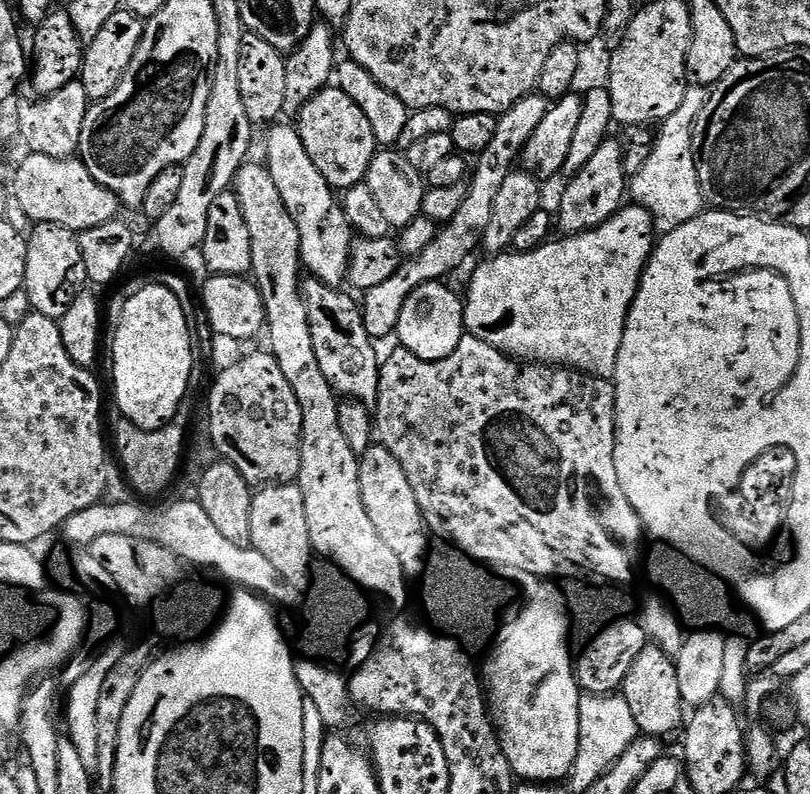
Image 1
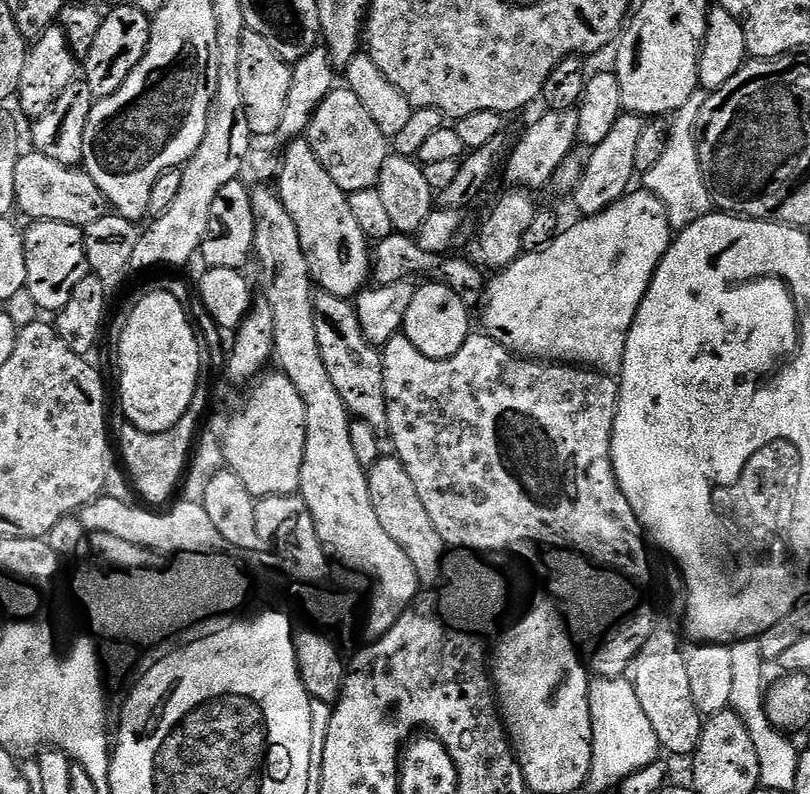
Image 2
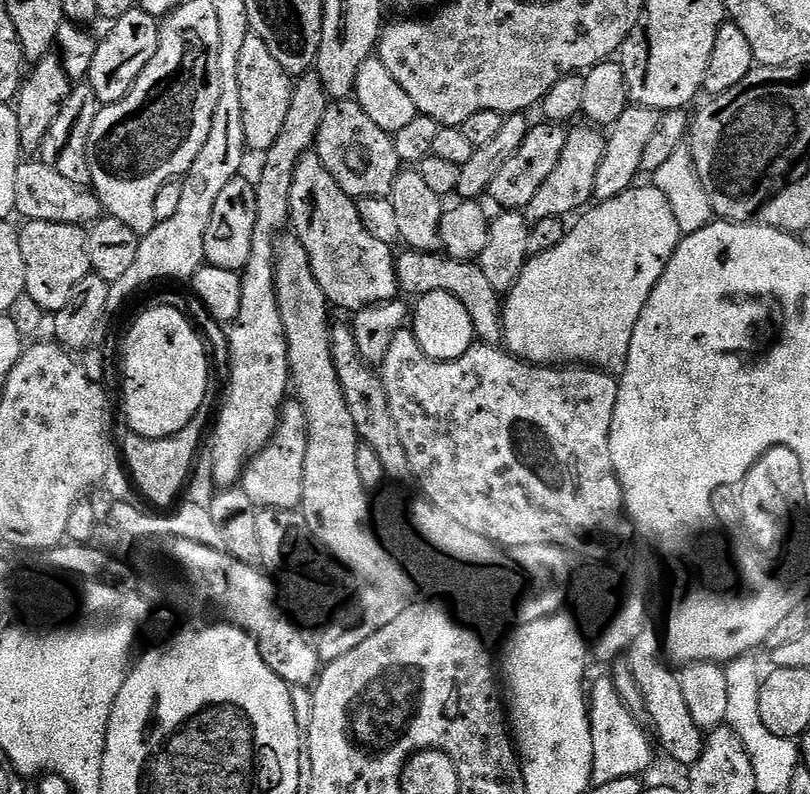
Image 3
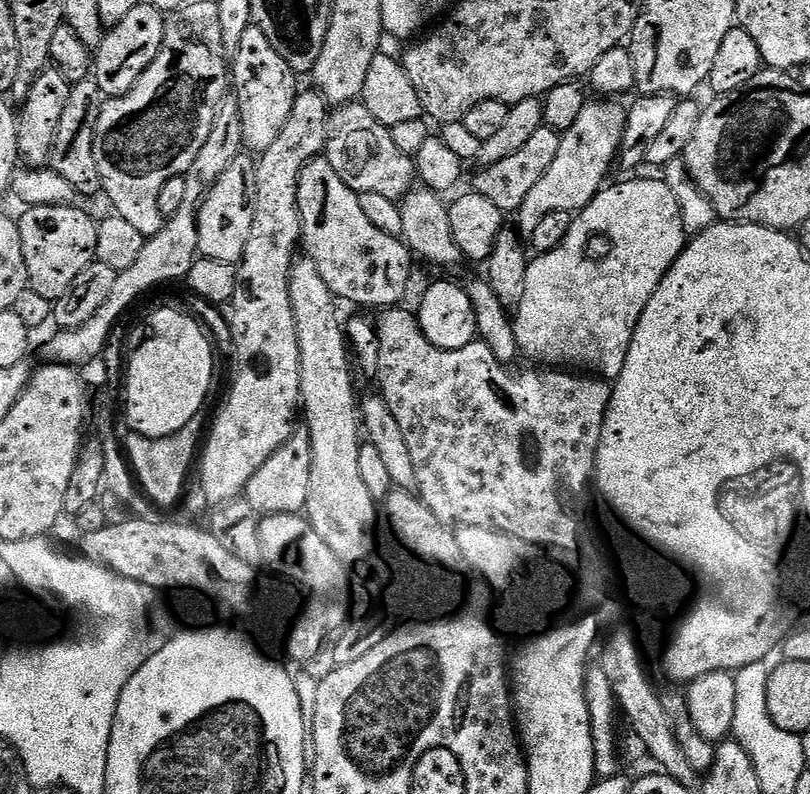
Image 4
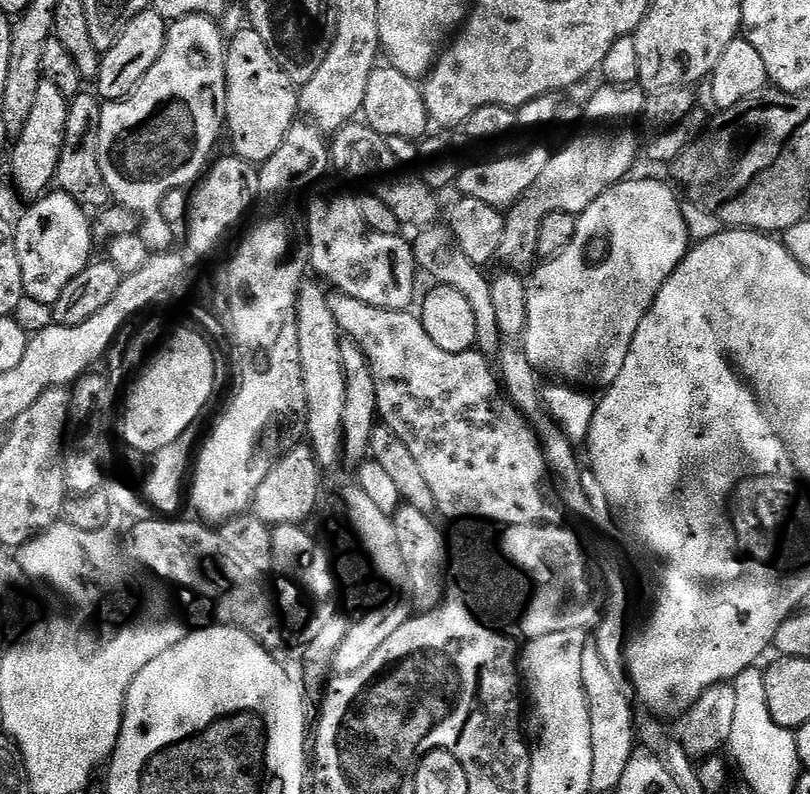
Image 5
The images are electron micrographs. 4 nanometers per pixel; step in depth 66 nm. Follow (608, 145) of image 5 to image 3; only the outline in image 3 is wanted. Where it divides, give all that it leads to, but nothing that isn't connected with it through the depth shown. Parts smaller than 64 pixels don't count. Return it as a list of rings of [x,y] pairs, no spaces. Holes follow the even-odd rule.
[[[573,127],[569,131],[566,147],[562,150],[562,158],[558,158],[558,166],[554,166],[550,178],[542,182],[538,194],[534,194],[534,199],[530,201],[530,206],[526,210],[529,221],[535,222],[547,216],[568,218],[575,208],[583,209],[593,199],[594,174],[598,174],[598,162],[602,162],[606,136],[599,127],[585,127]]]

